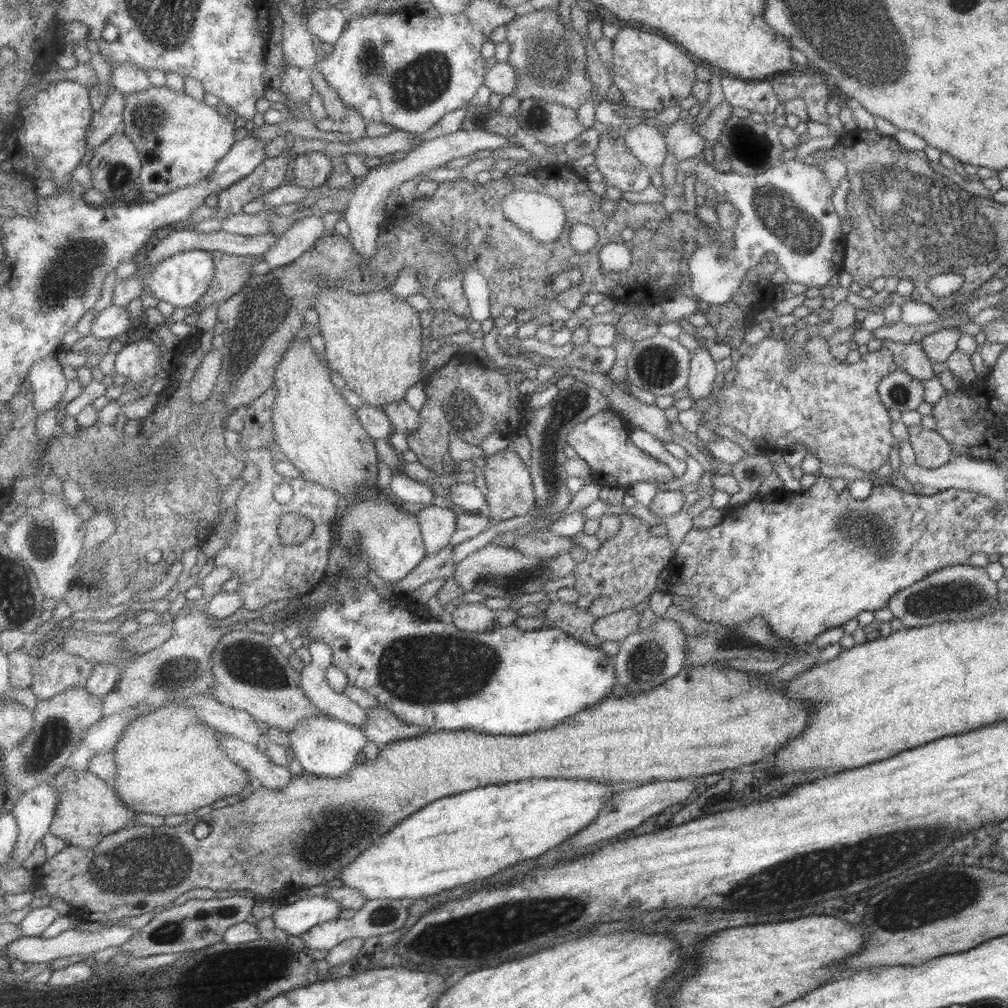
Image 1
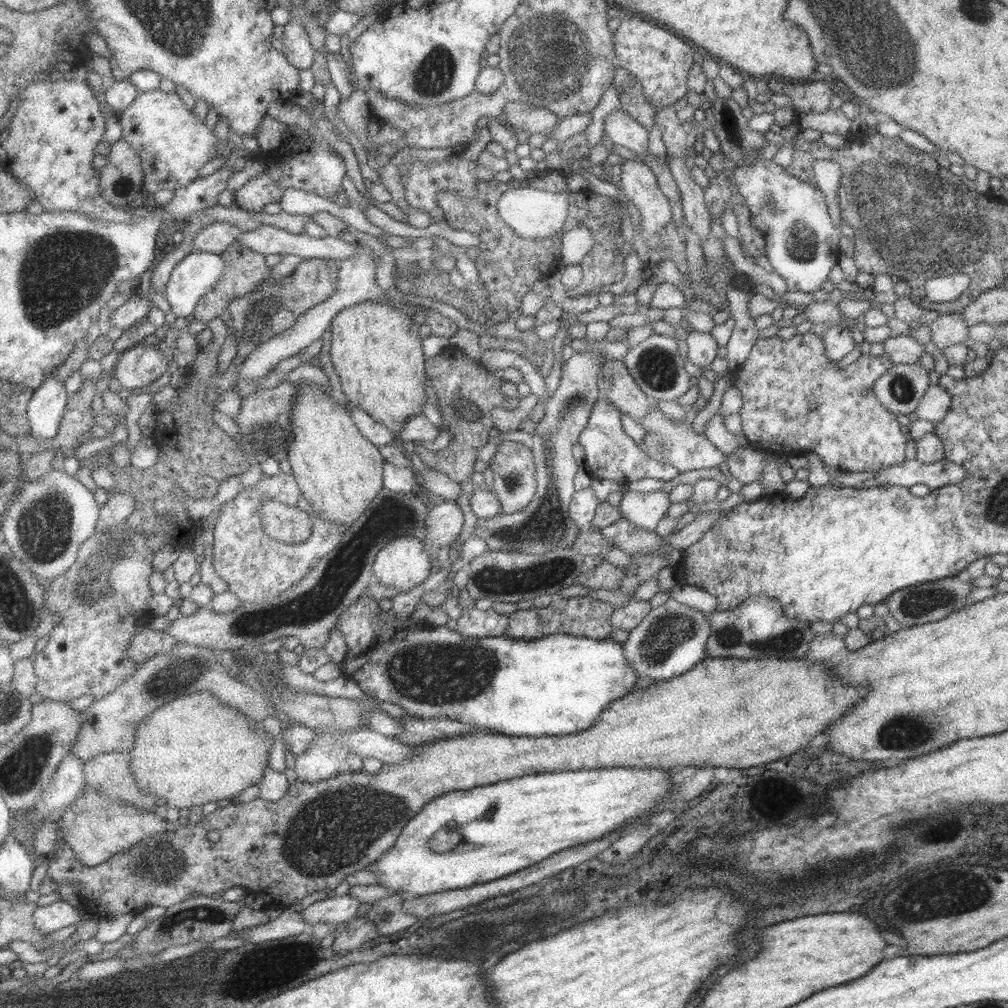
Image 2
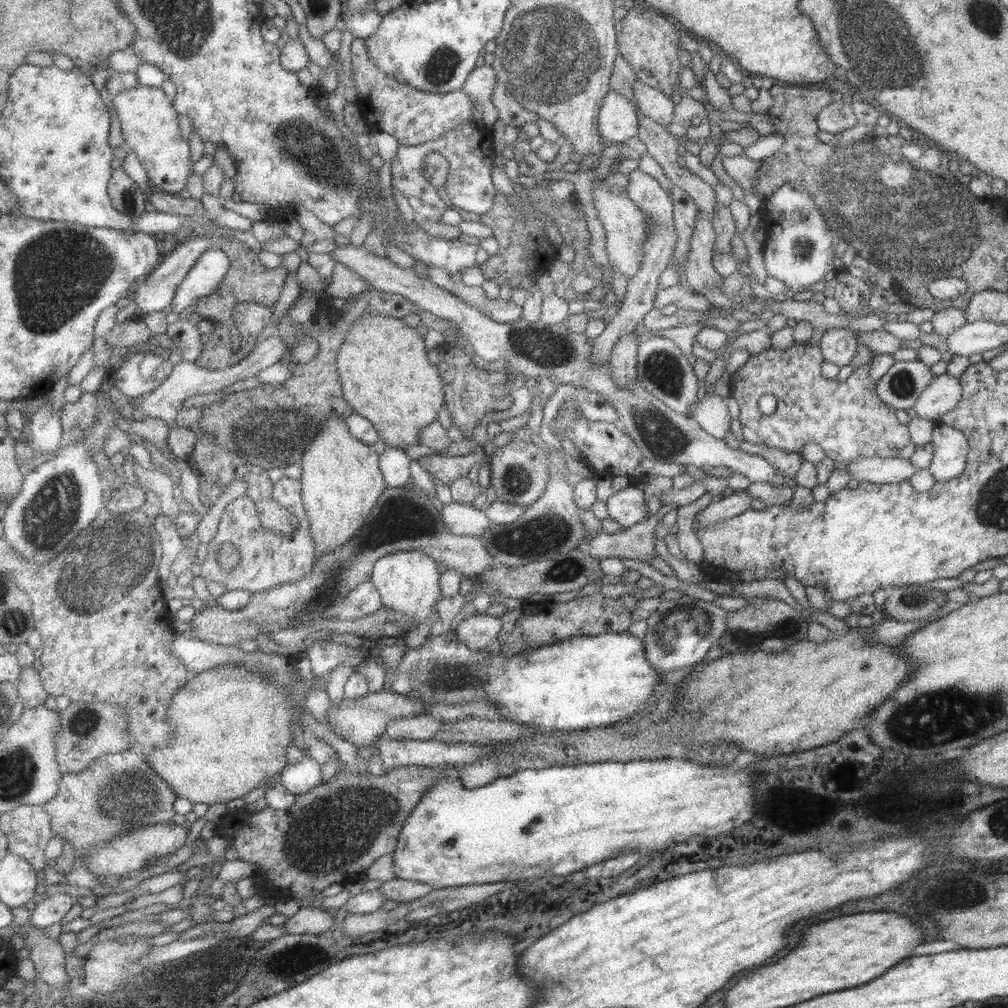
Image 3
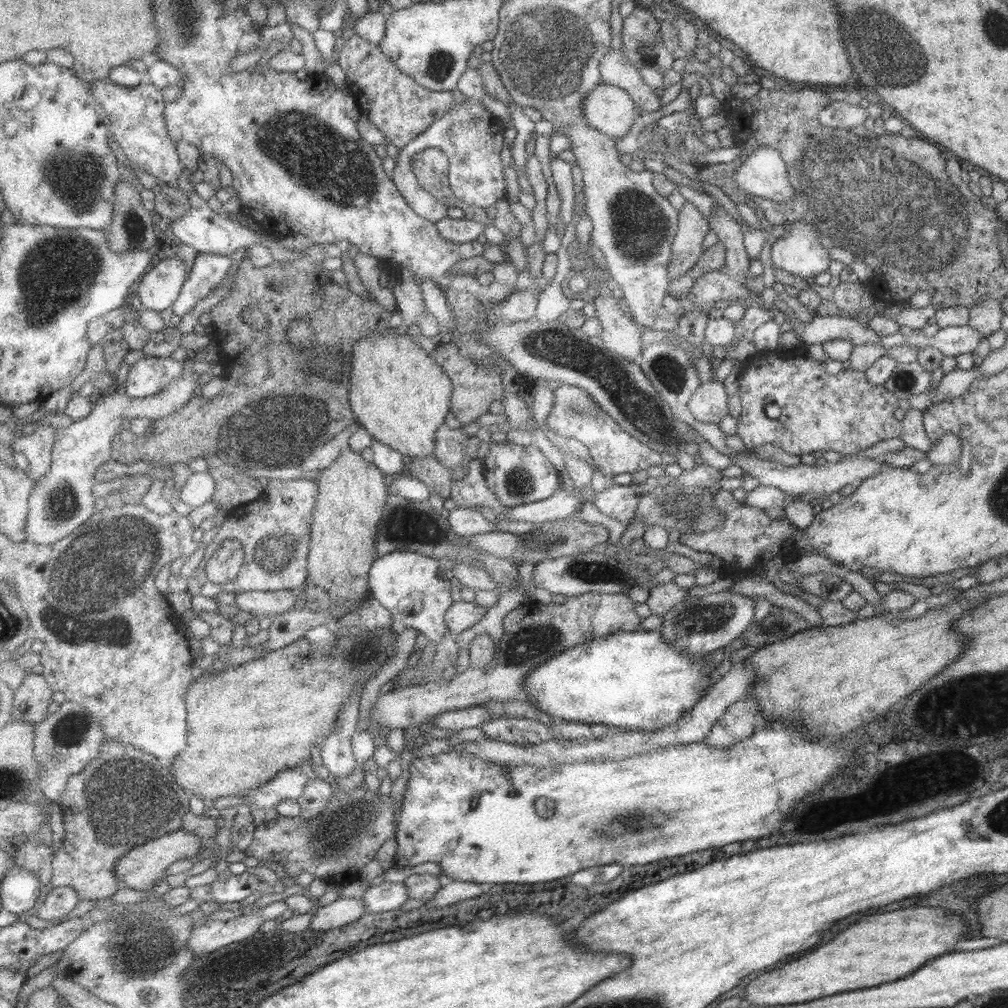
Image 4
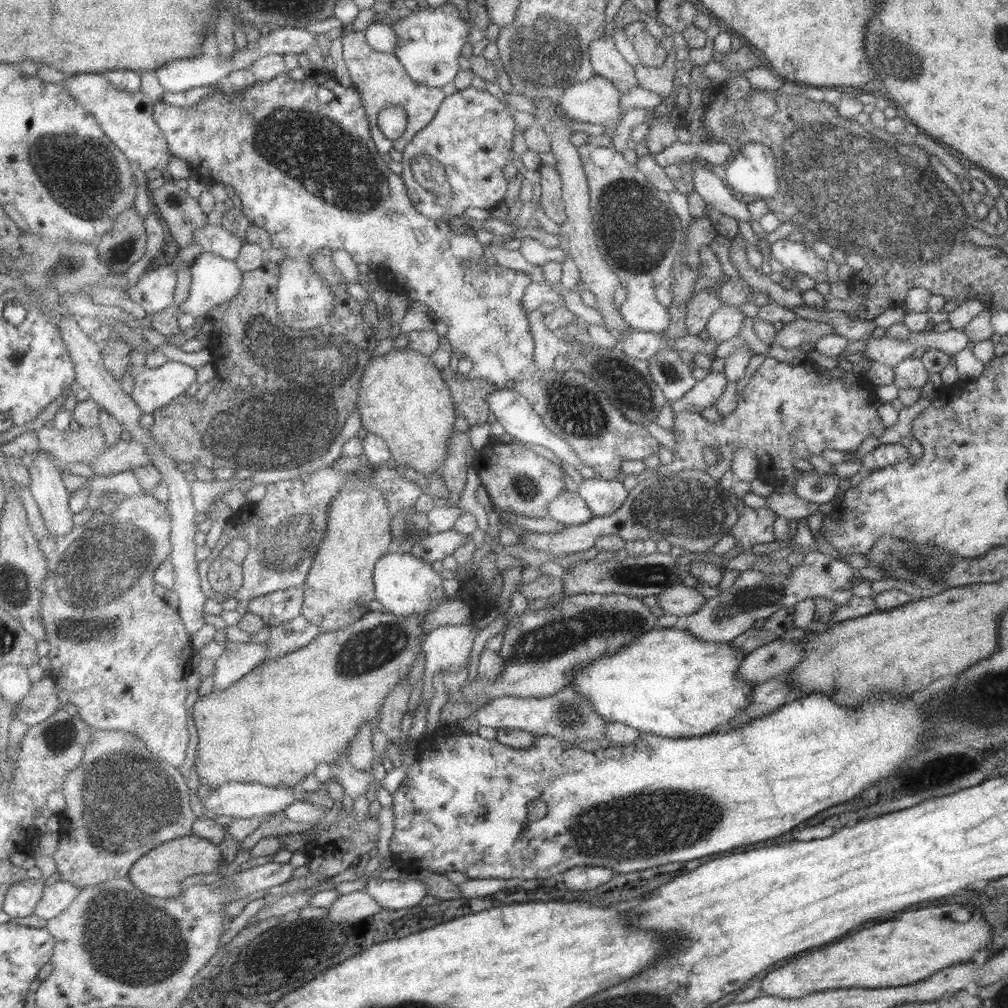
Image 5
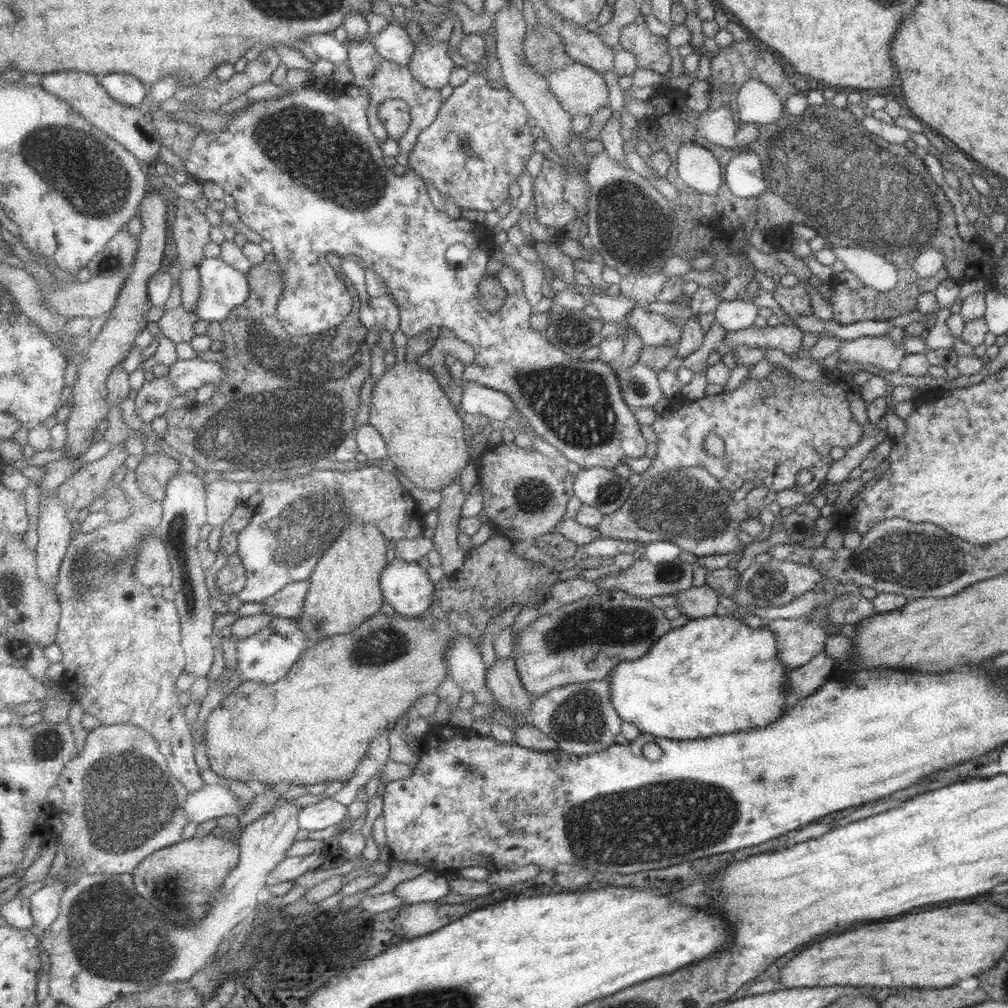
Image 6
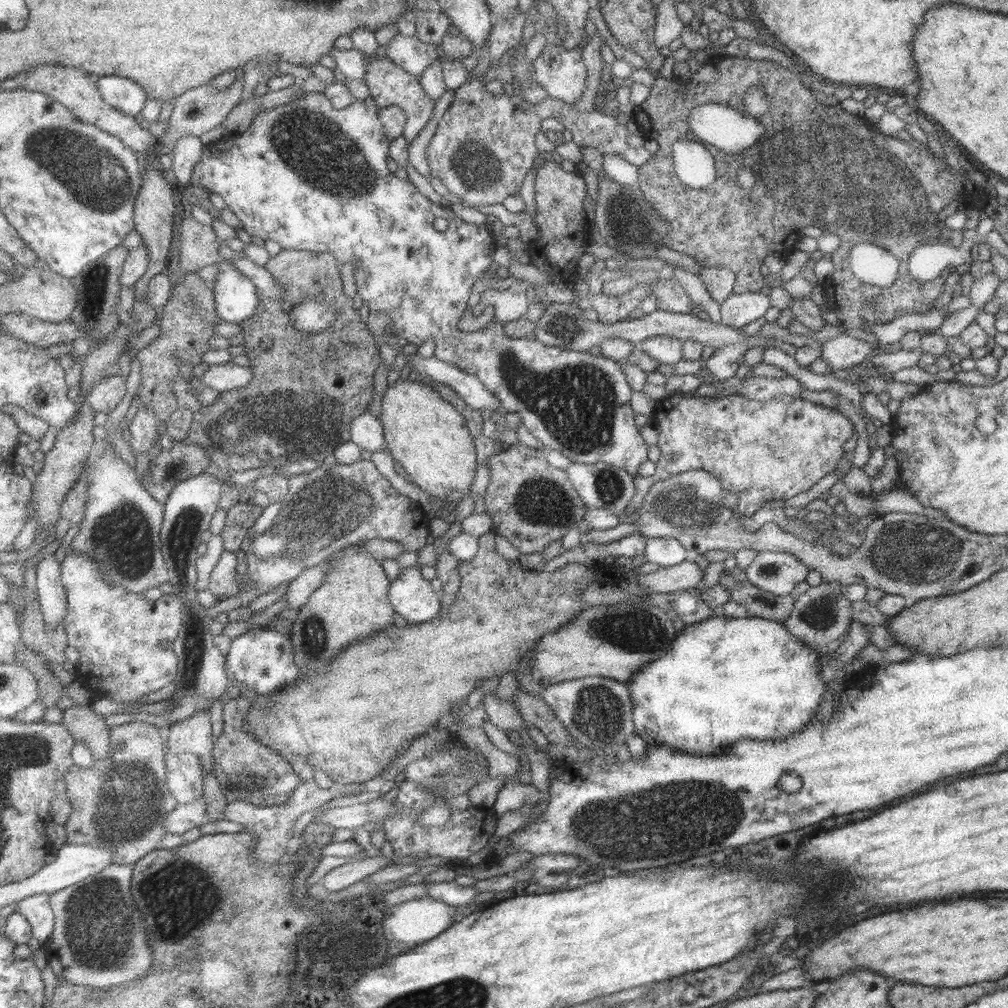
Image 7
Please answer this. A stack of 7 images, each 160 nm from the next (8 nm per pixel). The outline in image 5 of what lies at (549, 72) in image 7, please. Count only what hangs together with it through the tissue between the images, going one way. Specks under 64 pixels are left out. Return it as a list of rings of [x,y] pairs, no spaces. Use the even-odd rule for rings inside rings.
[[[593,75],[585,82],[572,84],[569,89],[563,92],[559,107],[567,111],[572,120],[588,124],[601,124],[603,127],[611,127],[618,124],[622,117],[621,94],[615,89],[610,80],[602,76]]]

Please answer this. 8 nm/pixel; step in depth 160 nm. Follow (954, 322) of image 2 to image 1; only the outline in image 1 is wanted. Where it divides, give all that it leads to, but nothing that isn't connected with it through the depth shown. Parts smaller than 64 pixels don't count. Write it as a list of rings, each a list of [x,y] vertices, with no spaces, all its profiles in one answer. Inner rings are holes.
[[[944,327],[937,331],[931,329],[928,336],[925,336],[918,343],[931,364],[945,363],[956,350],[955,344],[961,335],[957,328]]]

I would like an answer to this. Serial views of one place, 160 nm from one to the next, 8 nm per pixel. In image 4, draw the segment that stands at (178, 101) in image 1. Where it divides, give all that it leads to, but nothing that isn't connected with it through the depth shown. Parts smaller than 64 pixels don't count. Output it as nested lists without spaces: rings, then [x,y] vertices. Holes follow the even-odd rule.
[[[109,78],[93,80],[91,86],[93,96],[110,116],[113,140],[119,144],[130,162],[151,173],[162,185],[179,180],[185,166],[177,152],[177,144],[169,134],[166,121],[168,102],[161,89],[146,80],[136,87],[127,87],[113,83]]]

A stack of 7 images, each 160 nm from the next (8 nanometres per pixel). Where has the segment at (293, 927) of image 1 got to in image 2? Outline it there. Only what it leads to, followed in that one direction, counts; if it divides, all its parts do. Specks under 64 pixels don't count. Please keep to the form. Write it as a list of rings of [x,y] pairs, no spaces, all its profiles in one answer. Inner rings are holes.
[[[350,894],[342,896],[322,895],[306,902],[306,909],[302,917],[308,924],[315,925],[320,922],[337,924],[357,918],[357,908],[361,906],[359,898]]]

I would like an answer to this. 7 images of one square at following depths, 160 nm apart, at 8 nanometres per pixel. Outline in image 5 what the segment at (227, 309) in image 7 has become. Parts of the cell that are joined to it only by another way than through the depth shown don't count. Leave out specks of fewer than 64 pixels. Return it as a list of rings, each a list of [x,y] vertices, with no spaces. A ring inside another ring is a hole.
[[[205,253],[197,257],[192,263],[192,288],[190,298],[183,302],[179,309],[183,313],[196,317],[209,318],[210,314],[240,294],[244,281],[244,272],[239,268],[236,260],[227,260],[222,255]]]

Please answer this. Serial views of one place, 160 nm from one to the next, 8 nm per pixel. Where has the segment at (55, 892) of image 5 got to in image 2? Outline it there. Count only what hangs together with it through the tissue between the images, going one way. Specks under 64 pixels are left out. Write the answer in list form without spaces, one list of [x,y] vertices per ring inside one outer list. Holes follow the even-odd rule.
[[[63,900],[53,902],[48,906],[38,907],[34,913],[35,926],[41,932],[51,933],[63,930],[71,924],[78,926],[82,920],[76,906],[71,906],[71,903],[63,902]]]

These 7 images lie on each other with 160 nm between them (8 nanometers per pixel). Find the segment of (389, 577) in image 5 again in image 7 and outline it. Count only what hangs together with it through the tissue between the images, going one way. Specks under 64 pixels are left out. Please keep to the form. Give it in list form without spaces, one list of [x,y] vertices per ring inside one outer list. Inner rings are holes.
[[[419,566],[401,569],[397,580],[391,584],[389,595],[396,612],[408,622],[429,622],[443,608],[441,592],[433,590]]]

